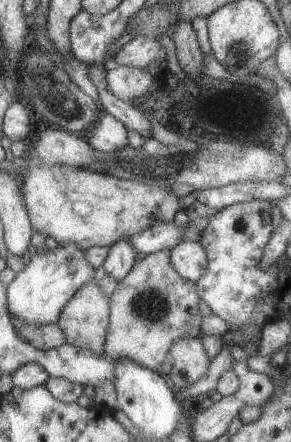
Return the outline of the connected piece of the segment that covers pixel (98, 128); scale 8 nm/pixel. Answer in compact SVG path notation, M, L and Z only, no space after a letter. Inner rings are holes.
M102 112L98 122L89 128L85 138L94 150L112 154L128 144L126 133L126 128L116 118Z

